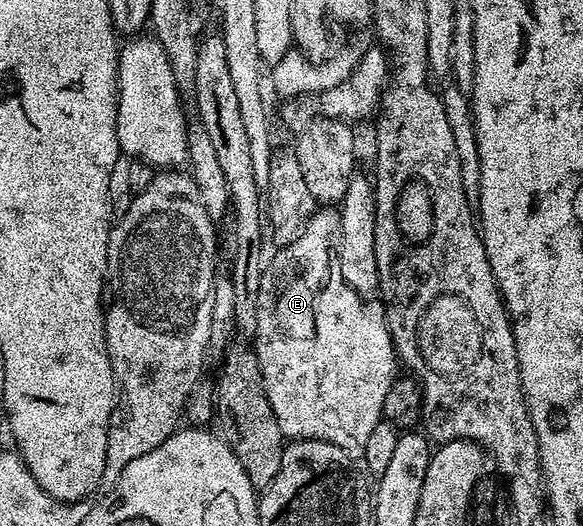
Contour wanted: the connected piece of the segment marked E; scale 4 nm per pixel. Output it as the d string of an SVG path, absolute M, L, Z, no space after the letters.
M317 208L300 236L280 247L270 262L268 259L261 272L261 283L257 285L255 349L267 400L271 400L271 412L275 412L275 420L279 420L286 439L323 440L353 456L365 447L375 424L383 421L383 400L387 388L391 388L394 378L398 377L399 359L393 349L384 305L356 294L343 280L337 259L340 239L340 213L333 208Z

